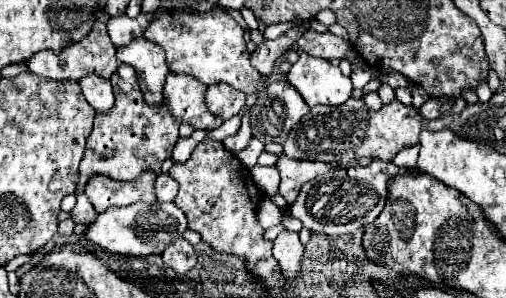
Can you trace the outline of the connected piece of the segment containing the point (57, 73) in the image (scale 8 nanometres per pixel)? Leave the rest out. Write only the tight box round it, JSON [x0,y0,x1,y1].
[24,21,120,81]

